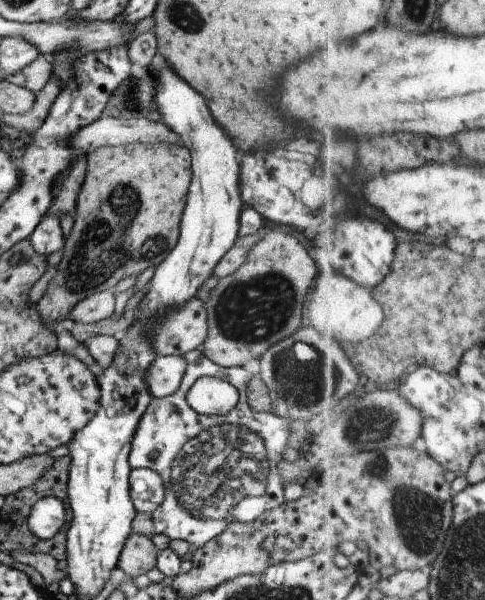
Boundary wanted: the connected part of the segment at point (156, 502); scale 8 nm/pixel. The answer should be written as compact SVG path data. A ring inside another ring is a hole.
M137 468L129 476L130 498L137 512L152 514L166 498L166 480L152 469Z

